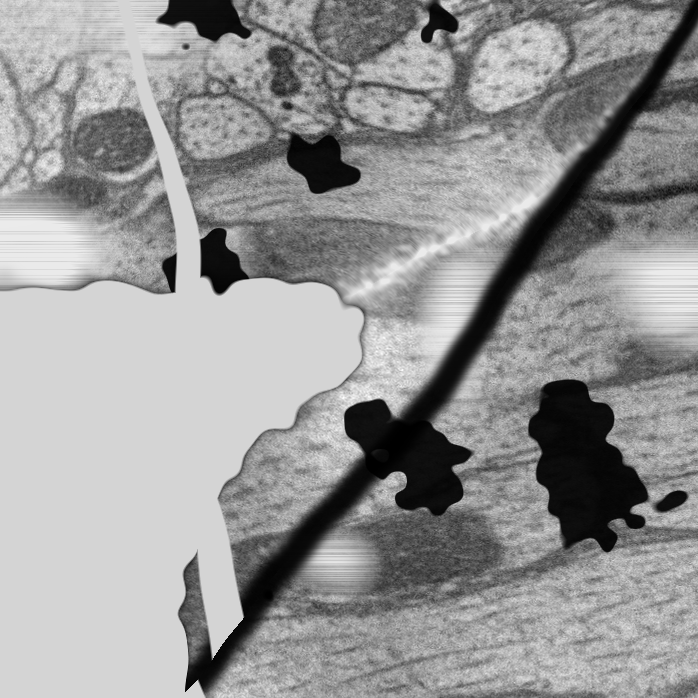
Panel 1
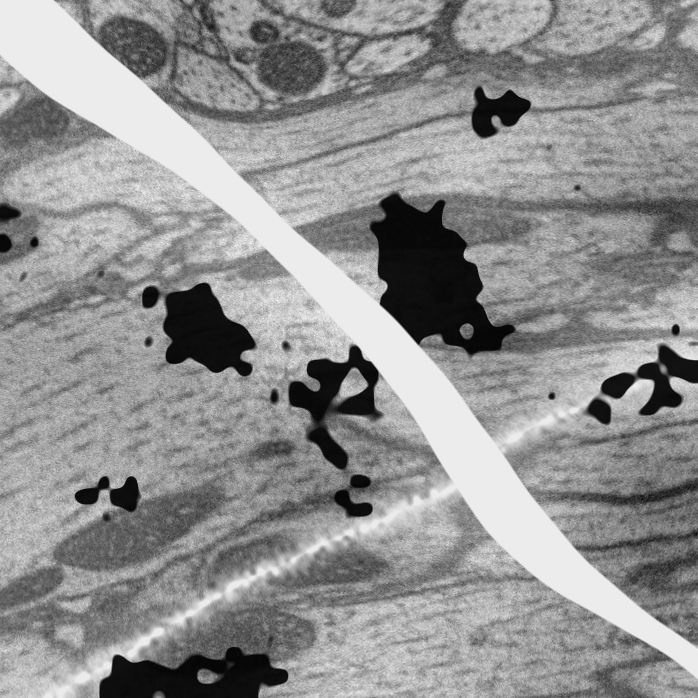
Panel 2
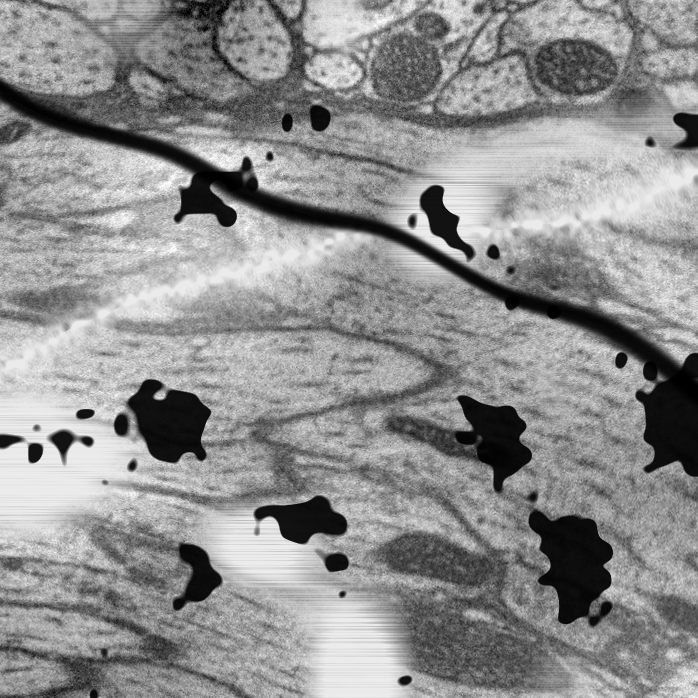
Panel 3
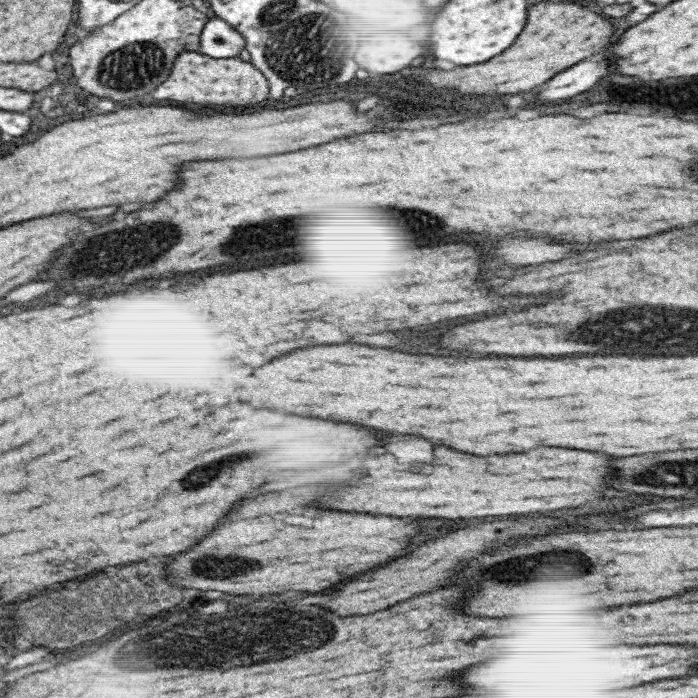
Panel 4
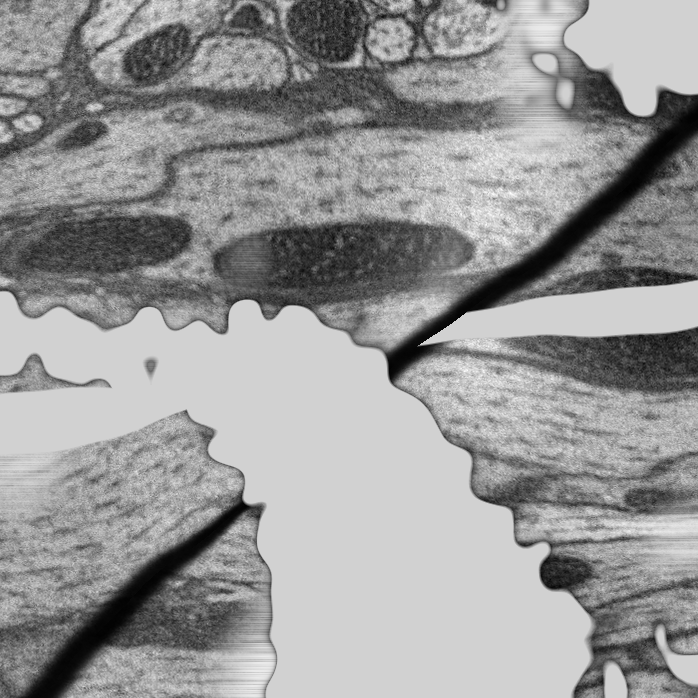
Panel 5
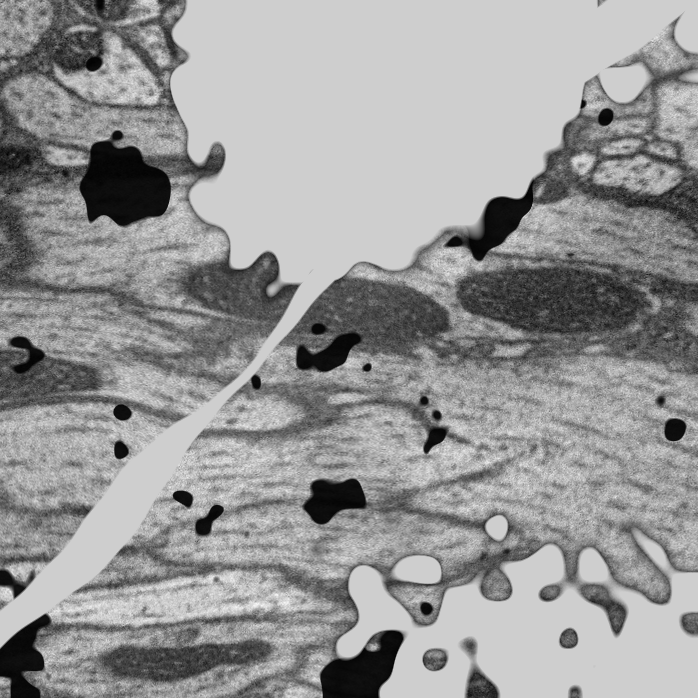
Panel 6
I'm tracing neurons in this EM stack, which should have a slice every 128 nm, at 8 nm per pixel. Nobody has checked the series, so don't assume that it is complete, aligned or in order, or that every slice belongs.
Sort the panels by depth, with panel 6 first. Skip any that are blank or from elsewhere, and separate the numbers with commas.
6, 5, 4, 3, 2, 1

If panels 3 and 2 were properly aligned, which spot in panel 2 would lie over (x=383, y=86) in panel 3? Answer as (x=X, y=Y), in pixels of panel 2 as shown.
(x=320, y=85)

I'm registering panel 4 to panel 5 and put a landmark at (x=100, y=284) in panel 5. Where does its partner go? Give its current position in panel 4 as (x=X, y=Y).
(x=94, y=300)

